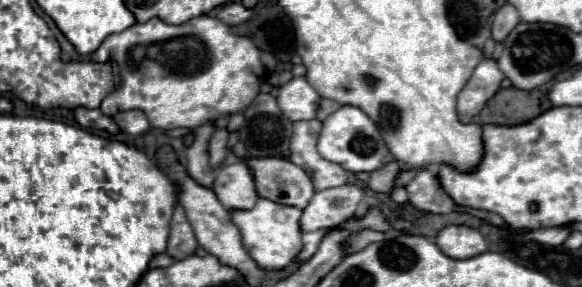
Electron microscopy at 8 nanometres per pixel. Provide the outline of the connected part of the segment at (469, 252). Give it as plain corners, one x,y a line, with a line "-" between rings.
451,225
441,229
435,243
439,245
439,249
443,249
443,253
447,253
447,257
453,259
469,259
487,251
483,235
477,229
465,225

